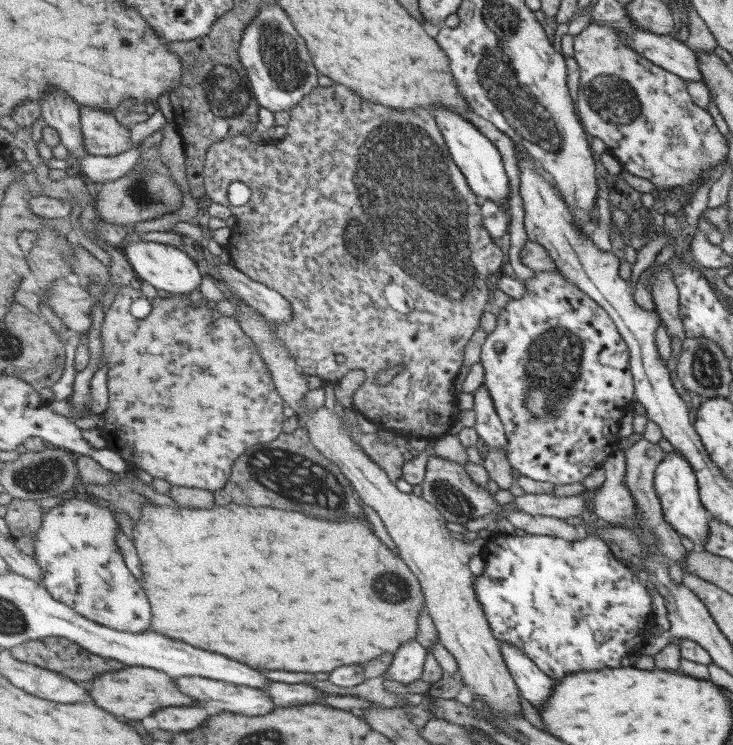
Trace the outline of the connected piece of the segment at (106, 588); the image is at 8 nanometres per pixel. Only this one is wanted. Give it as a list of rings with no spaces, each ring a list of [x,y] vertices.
[[[81,491],[65,497],[63,502],[45,512],[43,528],[35,542],[35,560],[43,570],[43,584],[49,589],[53,598],[69,605],[79,614],[93,622],[119,631],[145,633],[151,624],[151,604],[131,574],[128,565],[117,544],[117,533],[121,531],[119,522],[110,512],[110,507],[87,499],[81,499]]]

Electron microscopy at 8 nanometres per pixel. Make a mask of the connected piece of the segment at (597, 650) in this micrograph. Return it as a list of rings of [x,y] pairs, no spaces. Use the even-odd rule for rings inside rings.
[[[586,533],[586,536],[577,541],[569,541],[563,537],[553,537],[545,534],[529,534],[524,536],[501,535],[497,538],[491,538],[483,543],[484,550],[482,556],[484,557],[485,571],[481,575],[475,575],[473,582],[475,582],[477,595],[485,614],[487,614],[489,624],[492,625],[493,634],[500,642],[509,642],[515,644],[517,648],[521,648],[547,676],[557,680],[563,680],[569,674],[575,672],[583,672],[583,670],[603,670],[603,668],[621,668],[623,658],[627,658],[629,654],[639,656],[639,648],[643,648],[643,644],[647,642],[647,638],[651,635],[653,630],[653,591],[650,593],[649,588],[644,582],[642,574],[635,575],[635,572],[621,562],[609,548],[607,541],[597,535],[597,533]]]

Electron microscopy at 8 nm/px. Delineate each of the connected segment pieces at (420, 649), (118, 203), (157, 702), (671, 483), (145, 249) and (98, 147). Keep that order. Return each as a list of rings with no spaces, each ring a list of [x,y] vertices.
[[[418,639],[405,641],[395,652],[393,664],[385,672],[383,678],[403,684],[421,680],[428,651],[428,648],[423,646]]]
[[[157,154],[151,159],[141,158],[141,161],[125,176],[102,184],[94,199],[100,218],[120,231],[130,228],[137,222],[175,214],[183,208],[181,186],[173,180],[165,160],[161,160]]]
[[[127,665],[115,672],[105,672],[86,685],[88,694],[98,706],[120,718],[130,720],[139,721],[141,718],[147,718],[155,710],[167,708],[167,706],[197,706],[199,704],[195,698],[181,691],[176,679],[169,673],[153,667]]]
[[[674,451],[668,453],[657,465],[655,489],[664,521],[677,534],[691,540],[695,544],[695,549],[700,550],[703,542],[707,540],[708,523],[711,516],[700,500],[699,486],[696,484],[696,474],[692,466]]]
[[[137,241],[129,243],[123,249],[130,260],[138,277],[154,286],[156,289],[165,290],[172,294],[189,294],[201,286],[203,274],[199,265],[195,264],[185,252],[178,250],[177,246],[150,241]]]
[[[80,108],[81,113],[81,130],[85,137],[85,149],[89,151],[89,155],[113,157],[124,154],[131,148],[136,148],[131,140],[130,127],[126,127],[115,118],[114,114],[105,112],[105,110],[95,110],[95,108]]]

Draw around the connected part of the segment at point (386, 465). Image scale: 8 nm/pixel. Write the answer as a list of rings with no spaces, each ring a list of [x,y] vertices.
[[[377,432],[375,434],[364,434],[360,439],[360,448],[381,468],[385,469],[391,477],[393,483],[403,478],[403,458],[404,448],[399,448],[394,445],[384,444]]]

